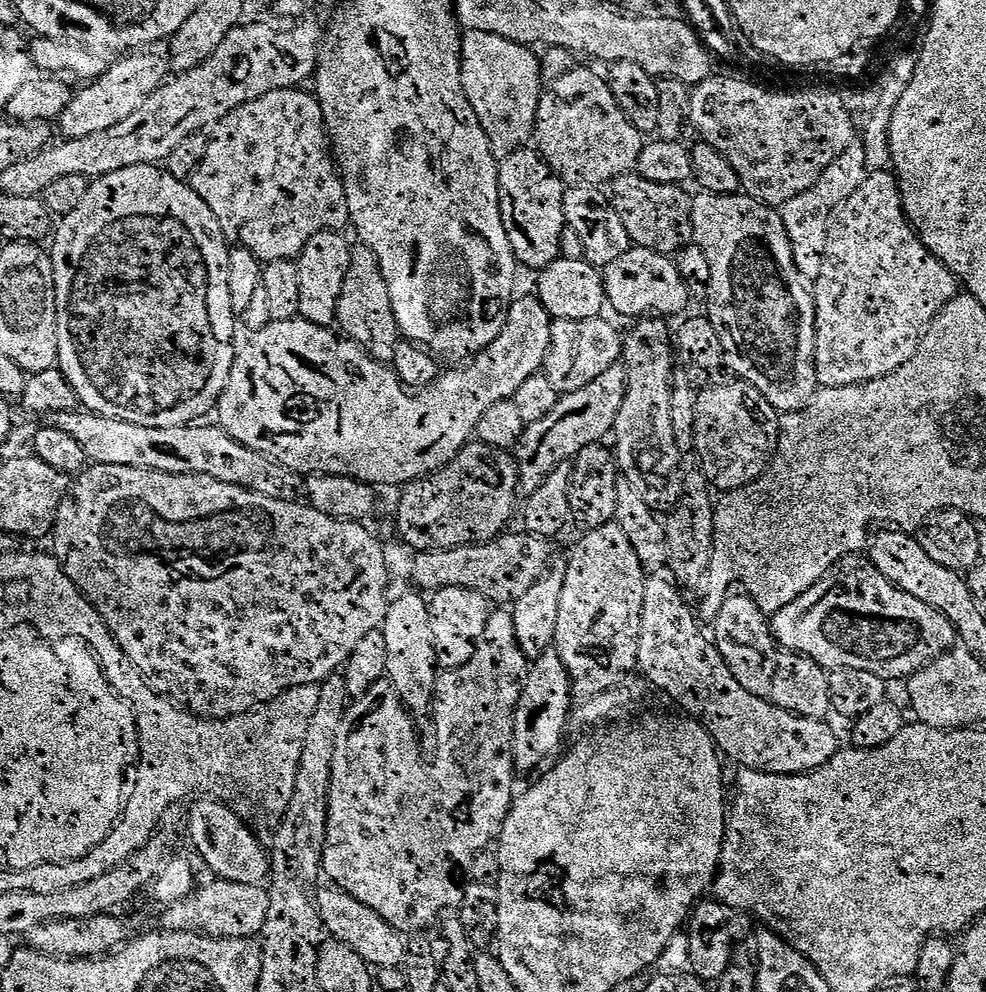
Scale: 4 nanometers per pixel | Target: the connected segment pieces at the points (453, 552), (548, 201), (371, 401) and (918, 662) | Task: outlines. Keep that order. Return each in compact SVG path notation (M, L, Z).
M523 530L512 531L505 531L485 544L467 544L461 548L439 548L429 552L416 552L414 558L416 558L417 585L415 584L415 587L431 594L439 588L458 586L482 594L493 605L511 605L518 598L522 598L522 594L529 590L530 586L534 586L539 579L550 572L548 563L552 560L552 548L548 545L551 543L545 537L533 536L531 532Z
M530 146L508 153L501 159L498 170L503 226L506 227L516 261L523 269L544 271L561 255L561 236L567 227L564 208L566 186L543 157Z
M517 295L508 308L508 317L504 320L502 334L498 334L498 338L494 338L494 342L490 342L490 346L486 346L482 351L477 352L467 362L461 363L459 366L449 367L452 368L449 372L448 369L441 371L436 380L430 382L425 388L418 388L411 392L398 378L395 368L387 363L375 360L358 342L348 339L343 334L337 334L331 327L320 328L317 324L311 324L303 318L273 320L264 329L257 331L252 336L253 340L245 348L243 345L237 351L236 361L230 370L230 378L226 382L224 392L220 395L218 401L218 413L220 412L218 424L219 427L230 434L230 438L234 438L242 446L246 446L255 452L261 452L263 456L270 457L274 462L300 473L305 478L313 474L349 476L355 480L360 480L364 484L373 486L381 486L380 484L407 486L413 480L422 480L425 476L437 472L439 468L445 468L462 451L464 445L473 439L478 426L478 418L482 418L482 414L486 414L486 410L490 410L490 406L494 406L494 402L513 399L518 386L522 386L522 382L526 382L526 378L537 375L543 369L544 359L550 346L552 322L553 316L545 310L542 302L535 295Z
M864 554L843 556L821 580L806 590L806 594L782 606L782 610L771 613L770 623L772 636L784 652L809 656L829 670L866 670L870 674L878 674L878 678L885 682L911 678L939 656L951 652L958 640L956 628L946 614L926 602L918 602L914 594L906 594L901 588L895 588Z

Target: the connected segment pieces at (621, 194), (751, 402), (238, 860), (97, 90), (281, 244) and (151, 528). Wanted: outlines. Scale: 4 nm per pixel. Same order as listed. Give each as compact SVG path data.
M638 174L616 176L610 182L612 205L626 226L628 237L637 248L654 250L664 256L685 248L692 240L692 201L683 187L650 182Z
M741 380L734 382L705 388L696 397L694 456L710 486L720 492L744 488L760 479L775 456L780 440L782 420L776 408L770 406L767 398L751 384Z
M196 798L191 801L191 804L192 809L188 812L188 836L192 839L197 854L204 859L205 866L212 871L211 875L217 880L226 882L263 885L270 876L270 852L265 845L264 848L260 845L261 837L249 825L245 824L240 819L240 815L234 809L229 808L223 800Z
M128 54L117 64L109 63L104 73L95 80L85 83L84 89L73 95L70 106L62 110L58 127L60 136L66 140L86 138L86 134L98 134L102 130L110 130L110 126L118 126L118 122L126 122L134 110L142 107L142 102L150 98L170 76L170 64L160 56L144 56L148 54Z
M300 88L274 90L254 102L246 102L242 106L238 106L230 114L226 114L220 120L220 123L211 129L205 157L202 158L196 171L190 177L192 189L200 195L202 202L206 202L206 206L210 206L210 210L214 210L214 218L218 218L218 222L222 226L222 230L229 241L233 245L250 250L261 262L267 262L269 260L296 260L301 250L306 246L306 242L310 242L310 238L314 238L314 234L333 230L344 230L350 224L344 181L340 178L334 153L330 147L328 130L324 126L322 106L311 91L304 91L308 90L301 90Z
M92 464L85 467L84 471L75 477L76 480L65 491L62 502L57 508L56 523L50 533L52 540L51 551L54 553L60 565L64 568L64 573L76 583L78 590L97 608L98 614L105 620L106 626L112 631L113 638L117 640L118 646L125 652L130 662L138 666L138 670L148 681L149 687L163 696L167 696L176 704L183 706L194 716L199 716L205 720L229 720L231 716L240 716L244 712L253 711L261 706L266 706L272 700L277 700L283 692L289 692L292 688L306 686L307 684L321 685L327 676L337 675L345 667L348 659L354 654L358 647L358 642L365 638L366 634L379 629L384 623L390 595L388 596L388 560L384 557L384 548L364 529L363 523L355 520L339 520L330 514L322 514L316 508L304 502L291 504L278 498L266 498L257 492L251 492L245 488L239 488L226 482L218 482L212 476L195 476L194 474L166 474L165 472L155 472L154 470L142 470L134 466L106 466L105 464Z

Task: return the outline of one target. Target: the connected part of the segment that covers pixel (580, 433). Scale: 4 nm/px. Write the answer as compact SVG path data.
M613 364L584 388L561 395L559 402L545 418L527 425L514 449L521 491L526 494L533 492L545 481L555 465L572 460L590 444L601 443L604 436L615 429L626 388L623 365Z

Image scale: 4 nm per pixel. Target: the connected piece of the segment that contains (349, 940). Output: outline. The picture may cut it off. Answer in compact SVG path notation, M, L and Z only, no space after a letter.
M327 887L321 890L320 896L318 892L315 897L325 933L331 939L350 946L373 969L379 970L386 966L401 967L408 955L408 944L402 933L394 926L390 926L390 922L386 922L386 918L382 918L382 914L370 910L370 906L366 906L366 902L358 902L358 898L354 898L343 888Z

